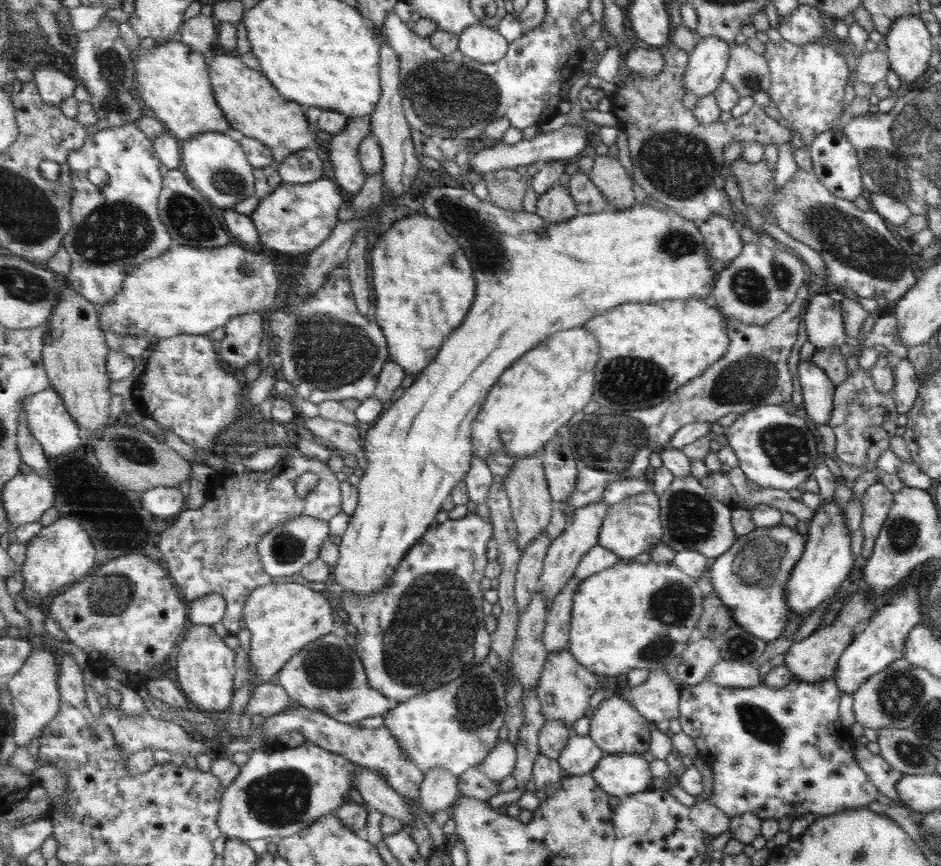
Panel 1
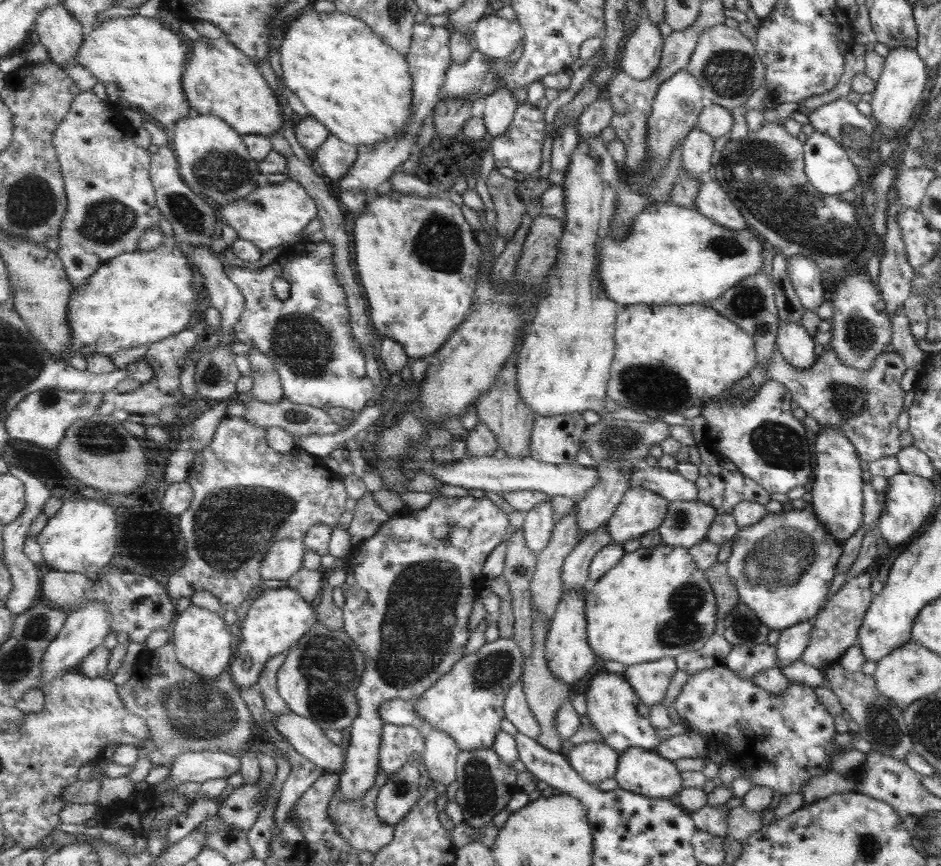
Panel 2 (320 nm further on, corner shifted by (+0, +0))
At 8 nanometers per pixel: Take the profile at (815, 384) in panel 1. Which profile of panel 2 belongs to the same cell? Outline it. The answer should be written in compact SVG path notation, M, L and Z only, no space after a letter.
M779 321L774 341L787 364L808 372L818 363L814 341L799 323Z

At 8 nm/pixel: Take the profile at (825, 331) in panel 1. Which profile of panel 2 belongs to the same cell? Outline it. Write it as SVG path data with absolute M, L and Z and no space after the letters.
M793 255L786 260L786 267L788 281L793 287L801 306L804 309L816 312L815 308L824 301L818 266L807 257Z

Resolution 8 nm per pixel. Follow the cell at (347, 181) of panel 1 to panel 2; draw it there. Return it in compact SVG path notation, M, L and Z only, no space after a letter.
M335 135L329 138L315 151L312 156L320 165L324 174L332 183L340 181L359 156L359 146L349 144Z

